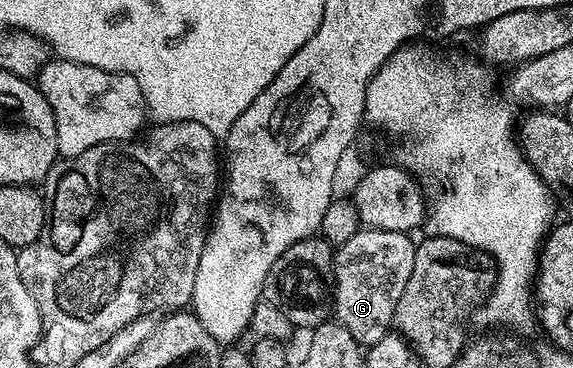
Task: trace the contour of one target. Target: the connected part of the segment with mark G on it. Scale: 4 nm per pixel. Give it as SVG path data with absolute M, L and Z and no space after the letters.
M362 228L334 251L332 314L339 324L352 332L352 336L363 348L376 345L384 335L391 333L396 304L400 304L400 292L404 292L404 284L408 284L408 276L412 276L416 245L415 239L412 239L410 234Z

